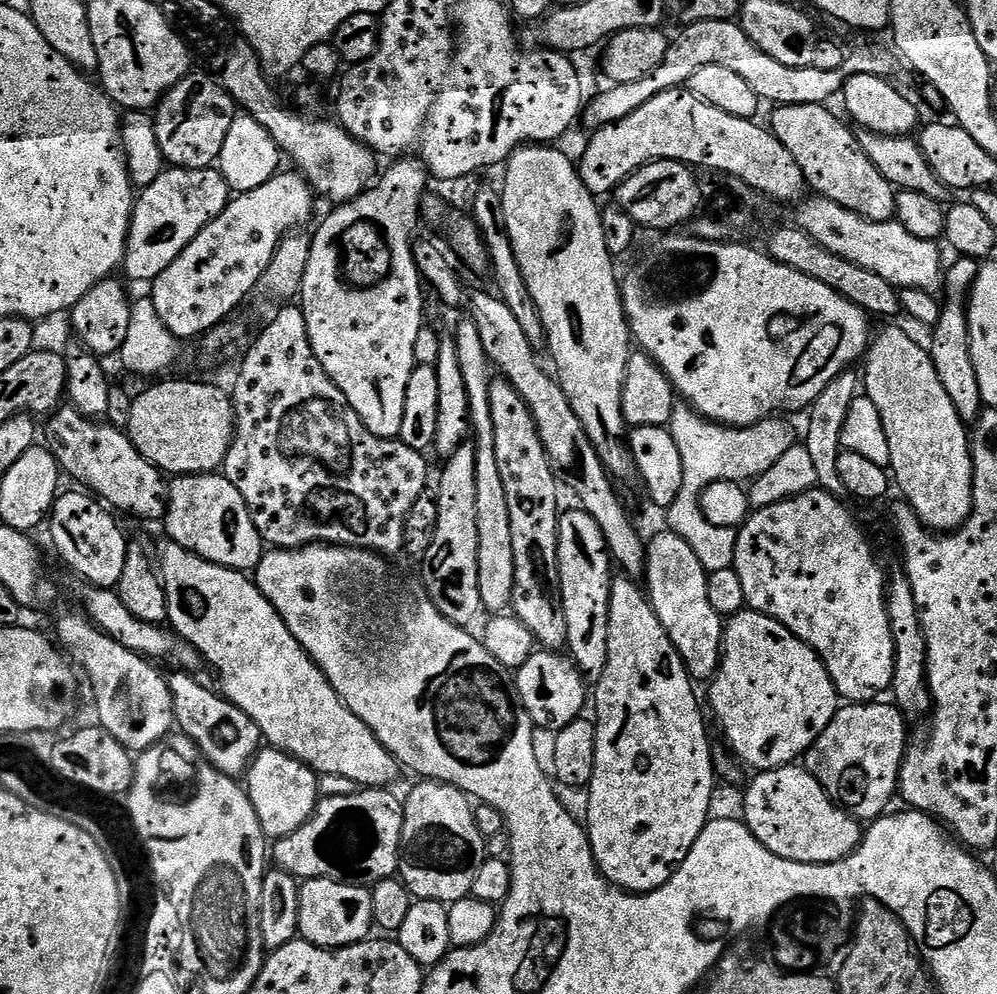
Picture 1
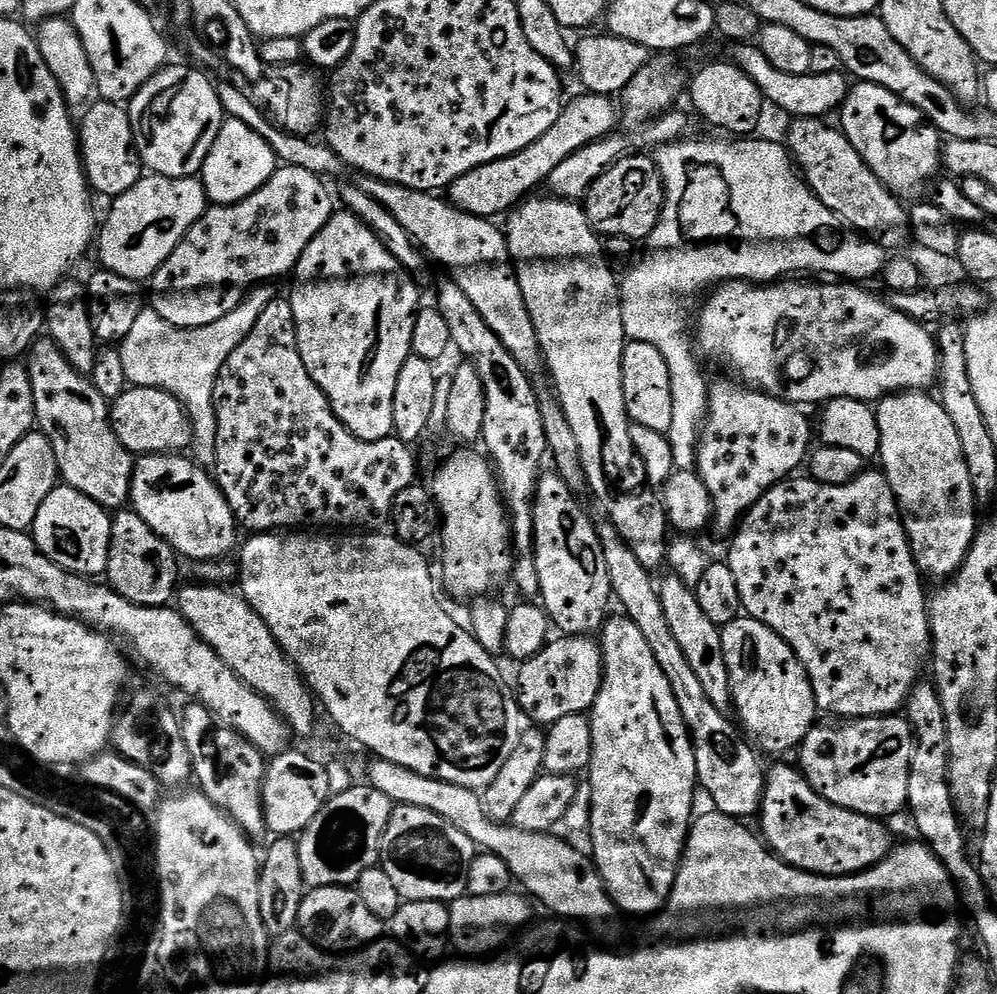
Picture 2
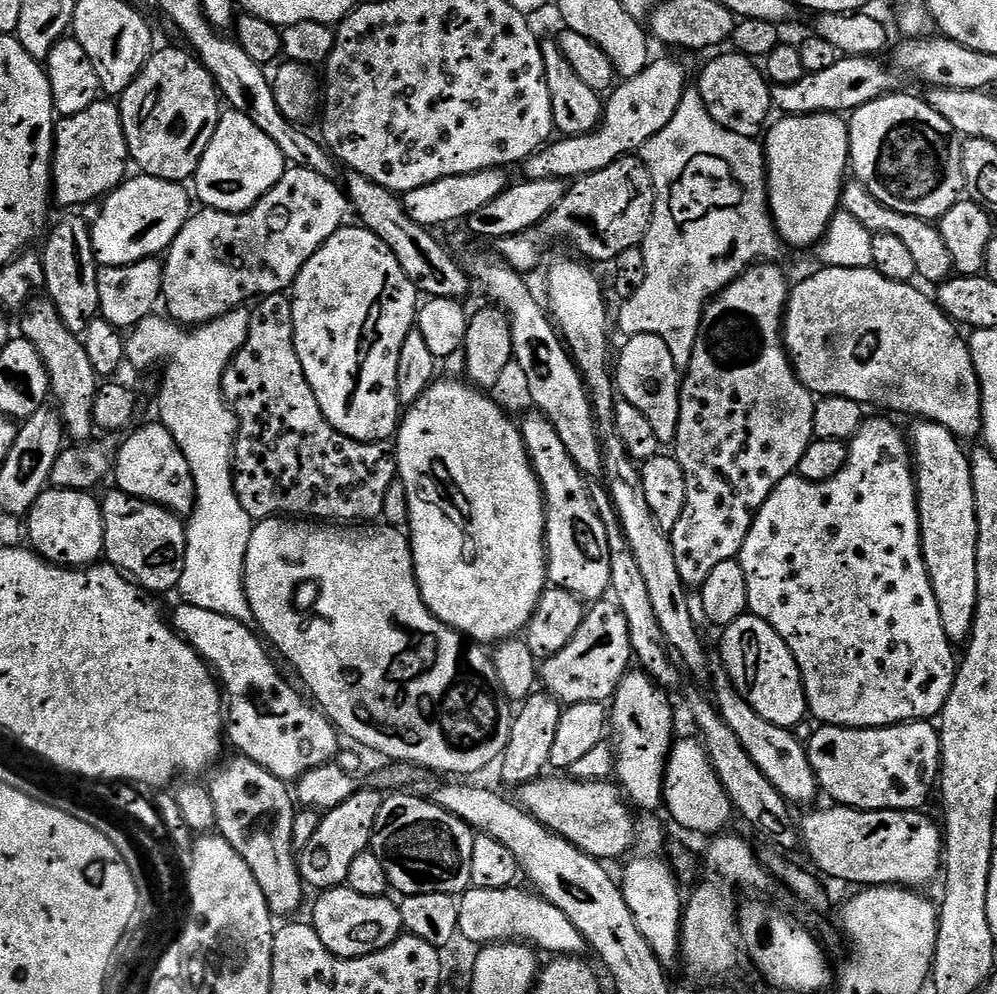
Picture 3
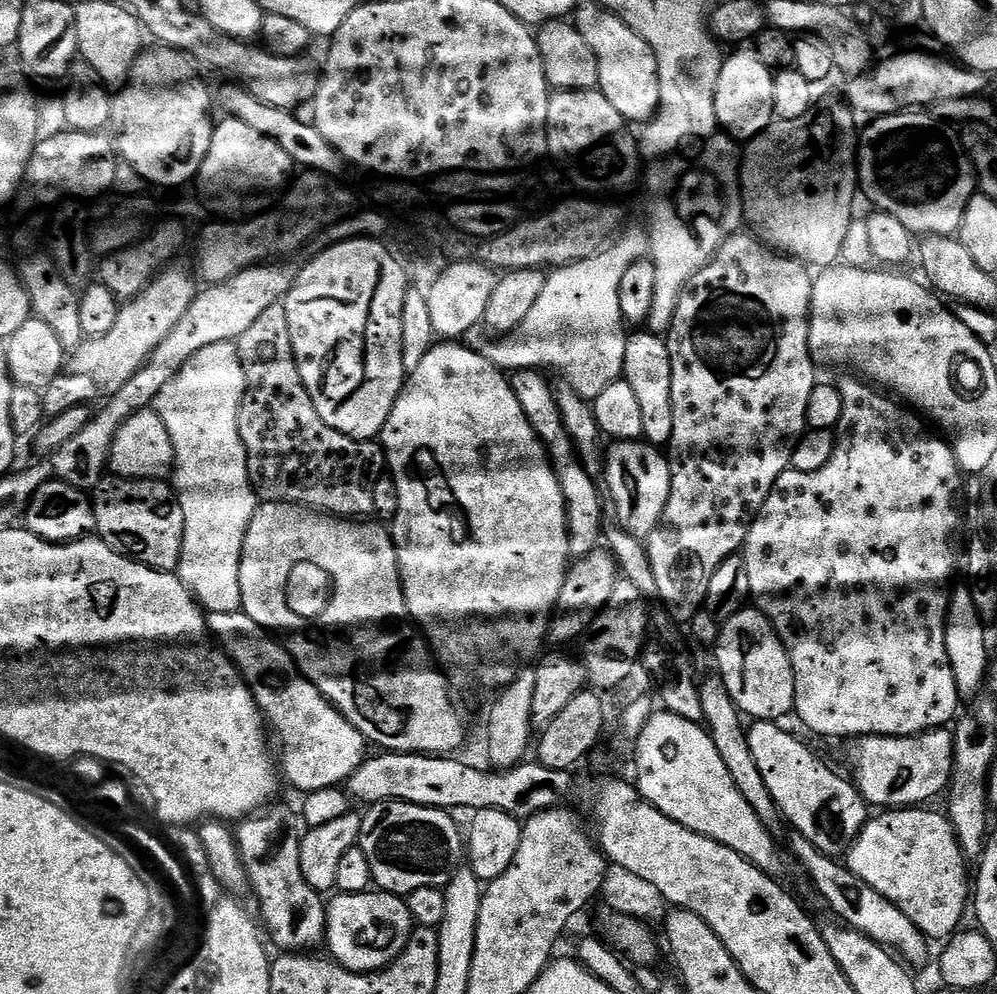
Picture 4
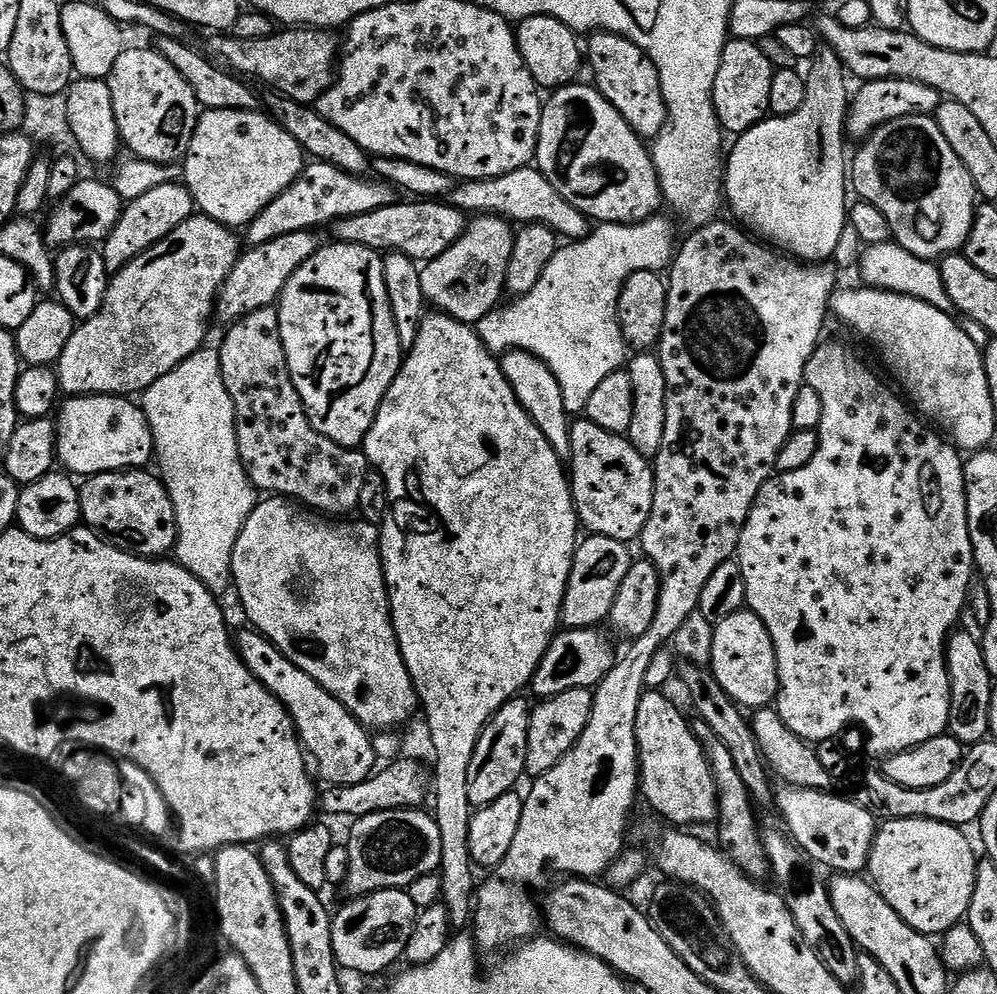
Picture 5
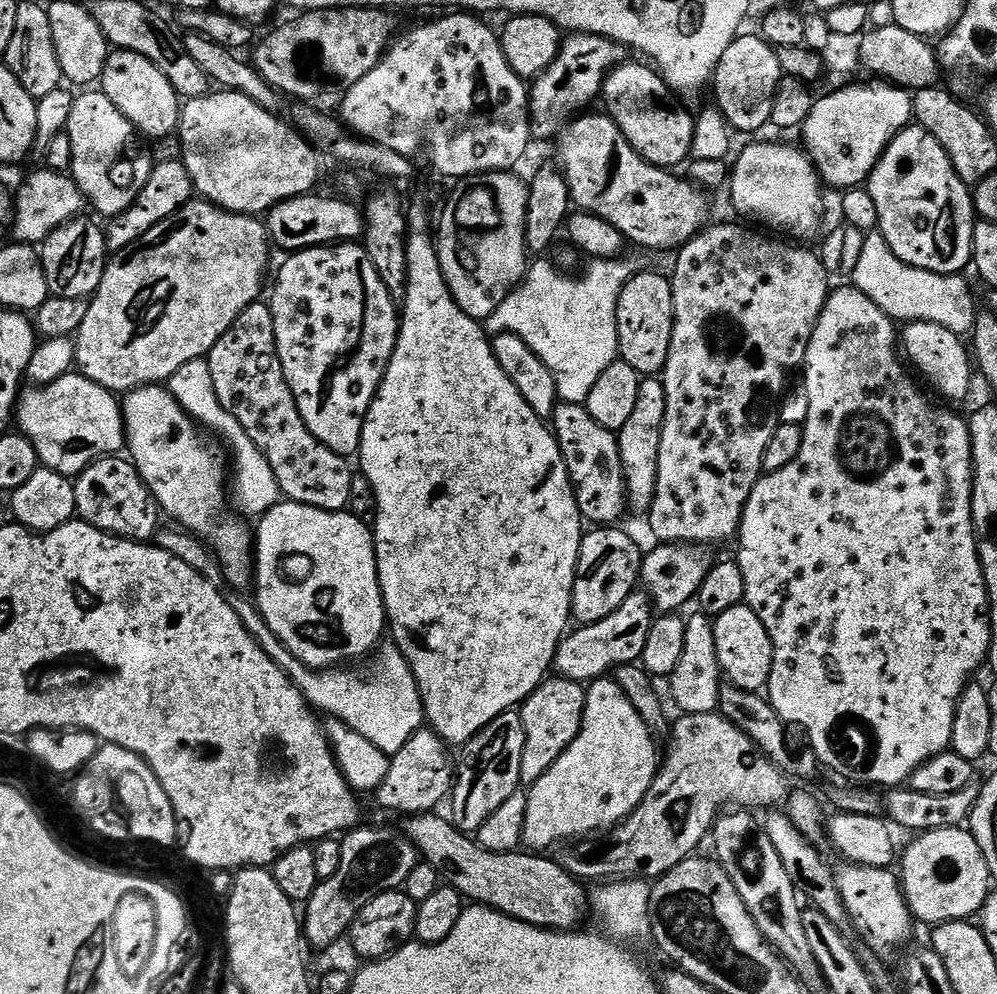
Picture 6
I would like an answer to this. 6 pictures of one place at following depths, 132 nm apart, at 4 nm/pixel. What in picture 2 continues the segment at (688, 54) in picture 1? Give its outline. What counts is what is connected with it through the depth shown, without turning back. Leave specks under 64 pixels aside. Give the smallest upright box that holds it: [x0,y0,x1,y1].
[446,95,622,217]

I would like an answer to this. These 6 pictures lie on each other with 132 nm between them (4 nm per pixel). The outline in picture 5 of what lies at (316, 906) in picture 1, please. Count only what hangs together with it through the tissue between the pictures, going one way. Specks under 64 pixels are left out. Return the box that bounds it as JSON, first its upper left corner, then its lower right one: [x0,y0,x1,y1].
[332,888,418,976]

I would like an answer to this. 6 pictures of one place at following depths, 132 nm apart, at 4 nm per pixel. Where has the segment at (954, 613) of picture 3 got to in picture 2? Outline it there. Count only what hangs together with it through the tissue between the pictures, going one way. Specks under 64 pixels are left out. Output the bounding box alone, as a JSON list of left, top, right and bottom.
[875,392,978,578]

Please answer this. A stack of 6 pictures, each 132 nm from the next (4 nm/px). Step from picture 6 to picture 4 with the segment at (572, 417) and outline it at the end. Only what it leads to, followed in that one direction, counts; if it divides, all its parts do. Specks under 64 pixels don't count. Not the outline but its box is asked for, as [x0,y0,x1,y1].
[602,440,672,538]

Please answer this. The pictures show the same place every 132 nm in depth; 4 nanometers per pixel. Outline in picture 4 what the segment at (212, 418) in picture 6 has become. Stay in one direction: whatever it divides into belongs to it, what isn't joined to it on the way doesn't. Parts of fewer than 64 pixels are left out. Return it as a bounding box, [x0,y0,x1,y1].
[154,343,258,614]

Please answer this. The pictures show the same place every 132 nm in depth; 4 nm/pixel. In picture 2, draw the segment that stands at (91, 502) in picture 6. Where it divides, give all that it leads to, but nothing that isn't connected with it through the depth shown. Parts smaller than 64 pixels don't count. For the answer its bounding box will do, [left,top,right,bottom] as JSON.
[106,518,178,608]

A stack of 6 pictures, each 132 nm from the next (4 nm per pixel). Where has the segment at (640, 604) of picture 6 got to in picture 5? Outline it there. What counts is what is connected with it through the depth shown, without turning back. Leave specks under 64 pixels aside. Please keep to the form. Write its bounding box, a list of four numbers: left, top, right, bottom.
[530,628,618,698]

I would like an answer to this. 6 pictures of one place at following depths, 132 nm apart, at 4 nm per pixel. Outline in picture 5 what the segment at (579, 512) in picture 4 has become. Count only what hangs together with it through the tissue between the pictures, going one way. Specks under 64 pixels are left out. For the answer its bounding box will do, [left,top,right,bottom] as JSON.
[499,348,571,458]

